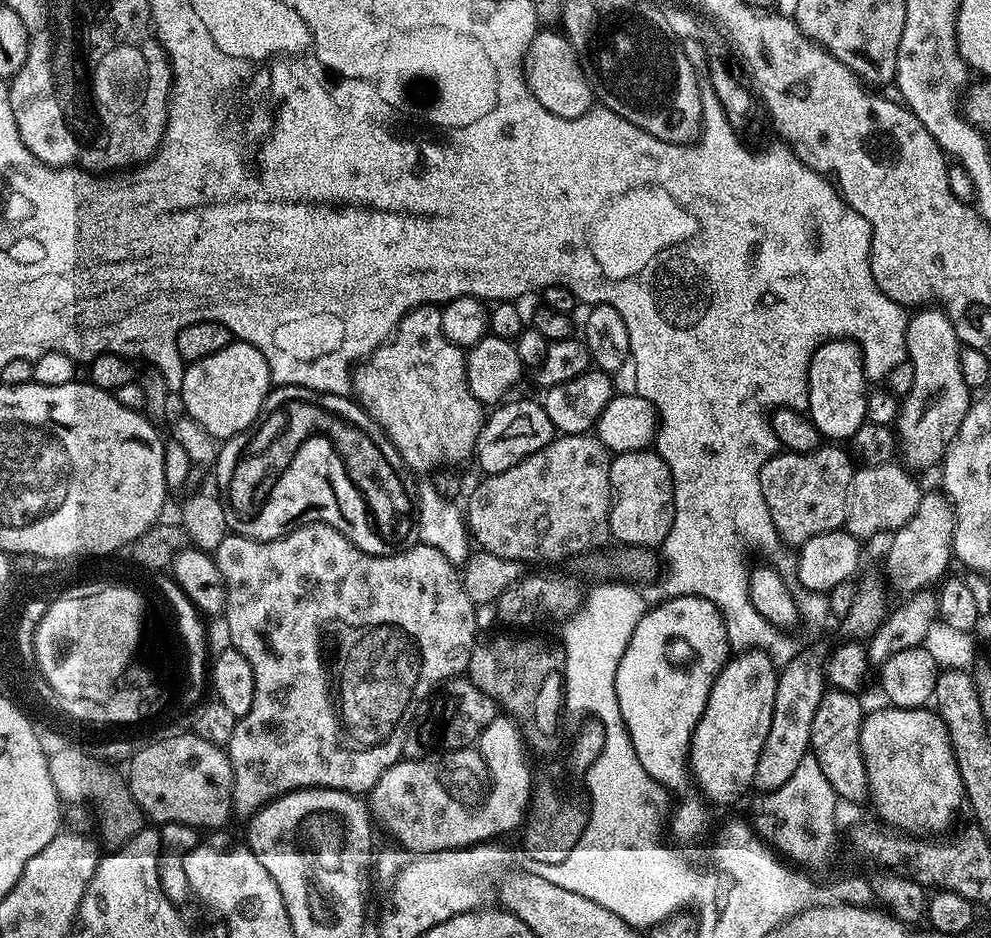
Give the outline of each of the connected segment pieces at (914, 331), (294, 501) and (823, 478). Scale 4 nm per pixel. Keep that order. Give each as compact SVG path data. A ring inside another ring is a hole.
M936 306L911 313L906 342L907 359L914 366L914 386L910 386L910 394L903 397L894 432L898 437L899 451L904 451L903 463L909 469L932 468L935 464L937 467L943 461L948 445L962 426L962 418L966 418L968 405L974 399L966 382L962 382L962 370L958 367L962 345L950 318Z
M293 384L273 387L264 400L258 418L254 418L254 422L250 422L246 430L234 434L219 445L214 471L216 471L217 488L215 491L221 503L224 504L228 527L235 535L245 536L251 540L276 540L279 536L284 536L304 524L325 524L338 530L350 543L358 546L363 552L369 552L375 556L392 556L395 552L402 552L405 548L417 543L417 481L412 481L413 473L404 465L404 459L400 457L396 447L388 441L387 434L371 420L355 399L348 396L315 392Z
M821 446L812 452L784 450L762 466L762 498L766 498L775 535L793 546L804 544L815 535L844 528L854 460L843 447L828 447L832 448Z

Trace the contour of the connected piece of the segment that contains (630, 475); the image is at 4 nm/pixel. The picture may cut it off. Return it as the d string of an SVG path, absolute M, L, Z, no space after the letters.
M655 450L621 452L612 456L610 466L612 508L608 511L608 531L620 546L656 550L670 534L674 522L674 482L670 466Z

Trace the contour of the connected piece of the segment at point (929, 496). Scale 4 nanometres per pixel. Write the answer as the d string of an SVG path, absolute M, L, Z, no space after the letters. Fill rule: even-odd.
M943 491L928 492L916 501L912 516L901 527L891 533L886 556L886 578L889 585L903 594L913 594L927 589L932 583L937 583L946 573L945 570L952 562L954 553L954 526L956 515L952 509L952 501Z

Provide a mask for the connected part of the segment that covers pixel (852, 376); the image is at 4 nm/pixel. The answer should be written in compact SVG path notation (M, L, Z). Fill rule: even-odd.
M827 340L816 345L808 367L808 406L806 414L818 426L821 437L832 442L848 442L866 423L866 402L870 381L864 375L864 353L855 340Z

